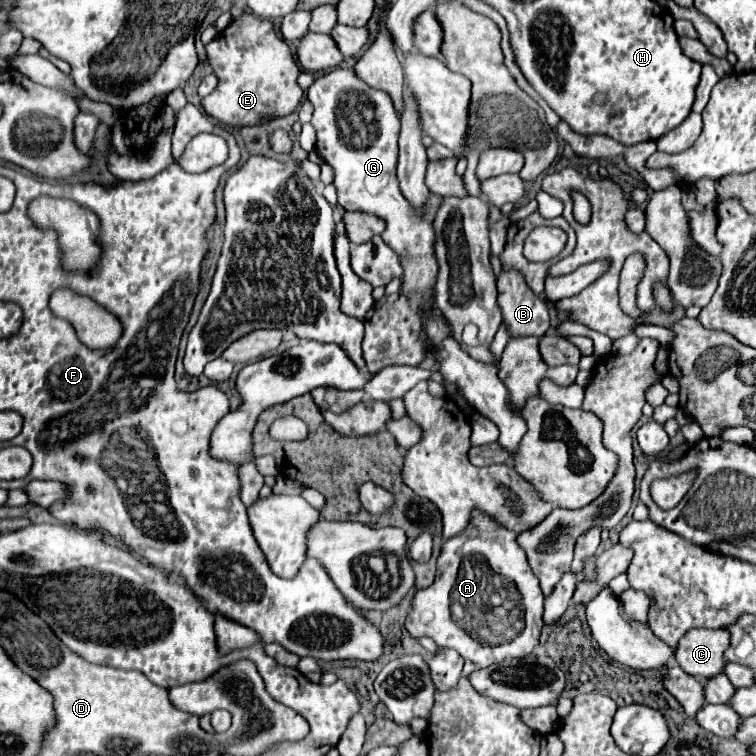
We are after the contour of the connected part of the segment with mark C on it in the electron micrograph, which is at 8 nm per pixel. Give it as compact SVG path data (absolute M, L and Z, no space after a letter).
M692 629L678 641L674 657L688 675L708 679L722 671L728 645L730 637L726 629Z

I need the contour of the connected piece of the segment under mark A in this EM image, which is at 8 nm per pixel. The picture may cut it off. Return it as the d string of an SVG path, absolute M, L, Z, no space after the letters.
M474 509L468 527L456 537L444 541L438 557L436 579L430 587L414 593L404 627L412 637L432 637L438 647L456 649L476 667L488 667L508 657L524 657L534 651L540 641L542 611L542 589L524 557L524 549L516 543L516 533L508 531L480 509Z

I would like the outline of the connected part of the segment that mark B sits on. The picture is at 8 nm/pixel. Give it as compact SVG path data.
M500 273L498 277L498 307L502 311L502 325L510 337L544 335L550 327L548 307L536 297L520 273Z

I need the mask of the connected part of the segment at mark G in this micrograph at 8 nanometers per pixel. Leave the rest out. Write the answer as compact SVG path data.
M332 69L320 75L308 89L308 99L314 105L312 127L318 133L316 151L330 165L330 145L336 145L334 187L338 205L346 211L364 211L386 221L382 239L400 255L404 267L402 291L418 291L434 295L438 263L434 257L434 213L440 207L440 195L430 193L424 215L416 215L400 195L396 181L398 161L398 113L384 91L368 89L364 81L356 79L352 69Z

